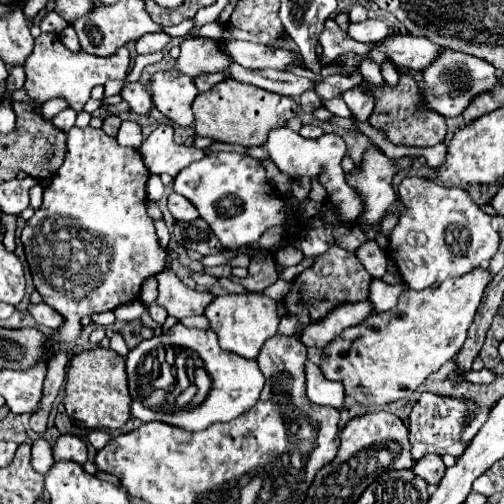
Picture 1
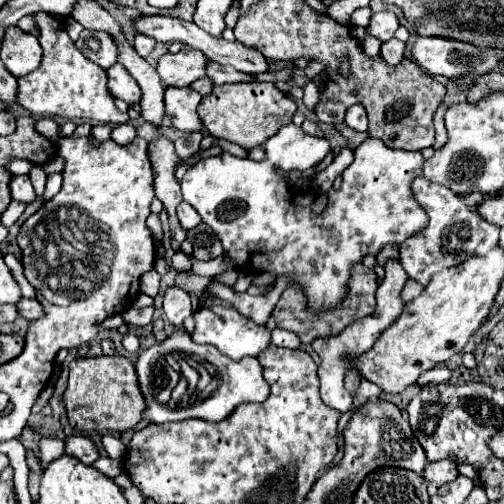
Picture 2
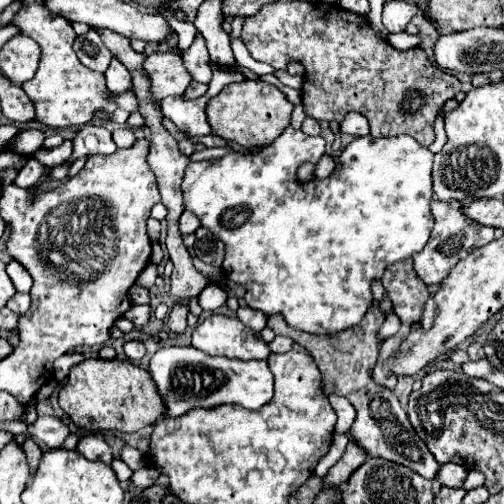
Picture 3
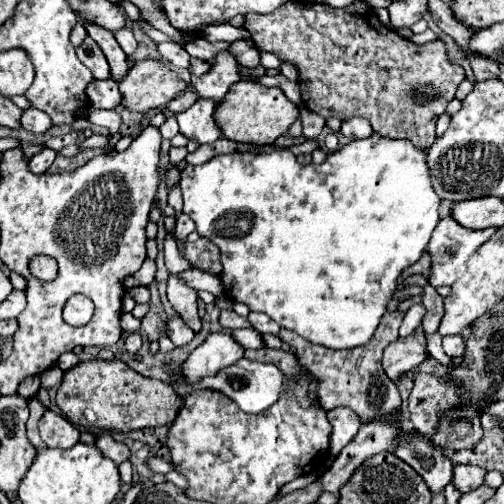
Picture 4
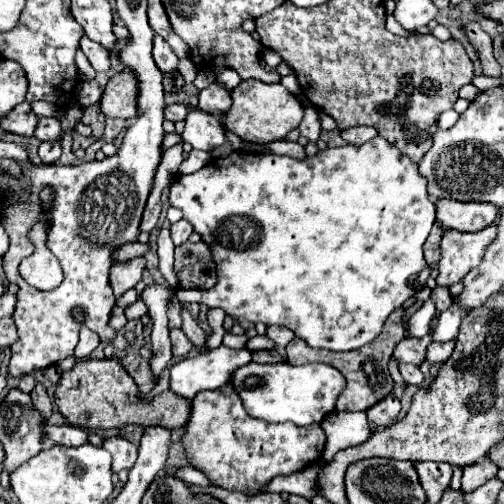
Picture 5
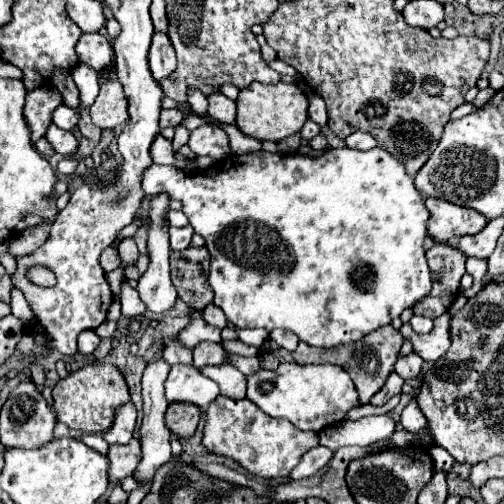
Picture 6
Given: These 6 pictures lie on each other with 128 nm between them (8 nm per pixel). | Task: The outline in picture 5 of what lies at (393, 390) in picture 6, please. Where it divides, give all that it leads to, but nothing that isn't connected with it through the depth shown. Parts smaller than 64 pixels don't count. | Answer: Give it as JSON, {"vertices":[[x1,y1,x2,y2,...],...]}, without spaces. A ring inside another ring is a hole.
{"vertices":[[392,392,386,398,382,398,378,404,374,404,370,410,366,410,372,424,376,424,376,430,388,426,388,422,396,418,398,412,400,412,400,402]]}

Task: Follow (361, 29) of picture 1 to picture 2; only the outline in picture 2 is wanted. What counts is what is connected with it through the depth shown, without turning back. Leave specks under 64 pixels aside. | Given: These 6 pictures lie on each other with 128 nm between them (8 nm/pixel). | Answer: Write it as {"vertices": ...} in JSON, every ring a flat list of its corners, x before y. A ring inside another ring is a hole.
{"vertices":[[382,10,382,12,376,12,368,24,368,32,376,38,380,38,382,42,390,40,394,36,394,32,398,30,400,26,400,18,390,12,390,10]]}

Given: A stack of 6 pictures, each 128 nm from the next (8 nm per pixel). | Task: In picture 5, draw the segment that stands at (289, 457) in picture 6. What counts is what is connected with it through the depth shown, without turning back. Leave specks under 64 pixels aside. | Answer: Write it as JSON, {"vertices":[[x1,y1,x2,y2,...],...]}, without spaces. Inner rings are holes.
{"vertices":[[232,388,200,392,192,400,192,416,182,438,190,464,202,470,216,486,256,494,274,476,298,472,322,458,324,432,320,424,296,426,292,422,270,424,248,416]]}

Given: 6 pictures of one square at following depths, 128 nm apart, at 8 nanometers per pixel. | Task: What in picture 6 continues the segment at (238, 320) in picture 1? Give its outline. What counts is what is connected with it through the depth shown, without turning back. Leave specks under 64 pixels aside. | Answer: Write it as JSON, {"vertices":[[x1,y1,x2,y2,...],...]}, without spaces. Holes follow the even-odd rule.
{"vertices":[[230,354,230,364,234,364,242,374,246,376,252,376,254,372,258,372,262,366,260,366,260,358,258,356,252,356,252,358,242,358,242,356,234,356],[172,366,164,382,164,396,168,404,172,402,190,402,198,408,206,408,216,400,220,388,214,380,208,380,194,366]]}

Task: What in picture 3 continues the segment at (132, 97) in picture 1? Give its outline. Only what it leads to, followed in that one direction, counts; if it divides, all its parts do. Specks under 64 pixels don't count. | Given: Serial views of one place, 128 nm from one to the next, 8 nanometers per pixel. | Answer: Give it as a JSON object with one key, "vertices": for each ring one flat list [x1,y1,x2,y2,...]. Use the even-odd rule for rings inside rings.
{"vertices":[[112,58,112,62,110,62,108,70,104,72,104,76,106,76,108,90,114,92,114,94,120,94,120,92,126,92,126,90,132,88,130,72,118,58]]}

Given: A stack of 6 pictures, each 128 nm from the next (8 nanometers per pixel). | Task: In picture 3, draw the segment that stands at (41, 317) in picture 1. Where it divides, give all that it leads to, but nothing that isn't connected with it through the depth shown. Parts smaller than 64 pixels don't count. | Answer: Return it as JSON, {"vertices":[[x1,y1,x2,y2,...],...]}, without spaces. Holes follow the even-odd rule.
{"vertices":[[18,292,16,296,12,296,12,298,8,300,6,308,12,310,12,312,16,312,16,314,24,314,24,312,28,312,28,308,30,308,30,296]]}

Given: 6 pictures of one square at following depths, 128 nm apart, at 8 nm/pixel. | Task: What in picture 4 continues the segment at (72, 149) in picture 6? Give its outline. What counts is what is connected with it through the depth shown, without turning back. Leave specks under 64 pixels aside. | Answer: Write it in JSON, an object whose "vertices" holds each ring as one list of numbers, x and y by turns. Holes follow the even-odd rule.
{"vertices":[[36,108,26,110,24,116,22,116,22,128,28,130,28,132,34,132,34,134,44,134,44,132,48,132,52,126,54,126,52,120,50,120,44,112,40,112,40,110,36,110]]}

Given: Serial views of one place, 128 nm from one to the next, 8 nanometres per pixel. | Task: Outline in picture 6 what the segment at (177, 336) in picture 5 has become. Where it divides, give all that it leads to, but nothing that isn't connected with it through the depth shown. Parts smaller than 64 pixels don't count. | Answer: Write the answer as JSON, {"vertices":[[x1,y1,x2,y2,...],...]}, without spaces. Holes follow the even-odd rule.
{"vertices":[[172,340,170,344,166,344,162,358,168,366,176,366,176,364,186,364,192,366,192,352,188,352,184,346,176,344,176,340]]}

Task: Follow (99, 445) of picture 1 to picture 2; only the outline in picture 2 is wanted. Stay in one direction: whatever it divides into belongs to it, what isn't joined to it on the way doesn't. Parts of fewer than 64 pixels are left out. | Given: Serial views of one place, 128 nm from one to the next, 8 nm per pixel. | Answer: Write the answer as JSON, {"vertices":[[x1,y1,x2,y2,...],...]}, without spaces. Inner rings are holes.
{"vertices":[[106,434,106,436,102,438,102,442,104,442,104,448,106,448,106,452,108,452,110,458,116,458,116,460,124,462,126,452,128,452,126,444,122,444,116,436,110,436,110,434]]}

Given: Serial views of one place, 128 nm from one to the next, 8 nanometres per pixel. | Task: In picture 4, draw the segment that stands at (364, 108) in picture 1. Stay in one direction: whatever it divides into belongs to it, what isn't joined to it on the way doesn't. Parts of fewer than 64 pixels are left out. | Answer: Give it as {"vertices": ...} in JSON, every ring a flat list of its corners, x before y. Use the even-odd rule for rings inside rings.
{"vertices":[[352,118,352,120,342,122,340,132,342,132,346,138,356,140,356,138,368,138,374,130,372,130,372,126,368,124,368,120,364,120,364,118]]}

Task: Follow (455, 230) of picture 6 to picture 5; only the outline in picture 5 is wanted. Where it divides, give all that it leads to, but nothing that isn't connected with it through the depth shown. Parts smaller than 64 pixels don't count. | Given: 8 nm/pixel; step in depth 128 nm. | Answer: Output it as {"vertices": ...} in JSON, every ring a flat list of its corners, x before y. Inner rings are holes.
{"vertices":[[438,200,436,202,436,222,444,230,458,232,478,232,490,226,498,216,494,204,474,204,458,200]]}

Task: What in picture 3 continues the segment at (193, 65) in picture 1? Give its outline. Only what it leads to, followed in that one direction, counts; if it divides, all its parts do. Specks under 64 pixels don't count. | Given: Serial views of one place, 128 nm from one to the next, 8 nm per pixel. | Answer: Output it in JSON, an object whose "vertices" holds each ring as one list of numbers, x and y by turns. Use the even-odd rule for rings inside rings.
{"vertices":[[154,52,144,60,144,72,150,80,150,94,156,102,168,96,182,96,192,76,182,66,176,52]]}

